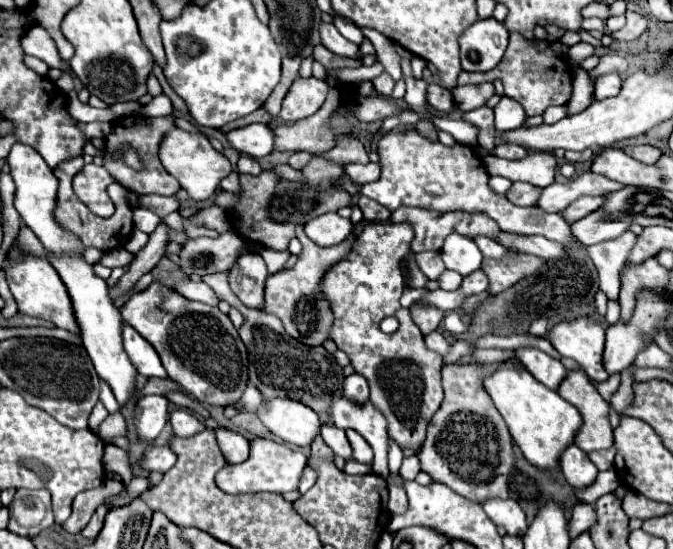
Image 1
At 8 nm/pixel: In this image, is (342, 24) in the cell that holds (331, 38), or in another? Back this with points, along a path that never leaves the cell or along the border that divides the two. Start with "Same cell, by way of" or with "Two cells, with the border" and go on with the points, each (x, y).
Two cells, with the border (332, 23), (334, 24), (334, 27), (336, 27), (336, 29), (344, 37), (346, 37), (346, 39), (356, 42), (359, 46)

